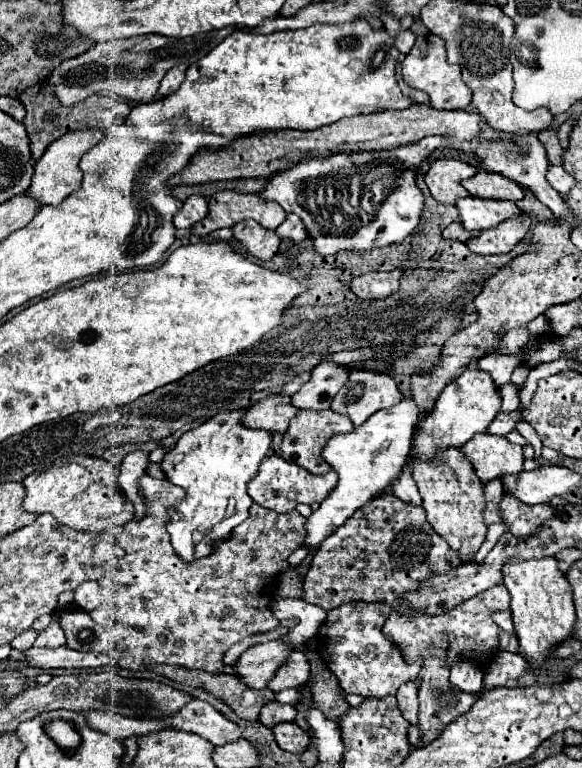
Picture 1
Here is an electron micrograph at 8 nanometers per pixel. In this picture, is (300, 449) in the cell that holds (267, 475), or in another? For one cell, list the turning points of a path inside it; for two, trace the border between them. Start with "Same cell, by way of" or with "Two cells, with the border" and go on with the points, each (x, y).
Two cells, with the border (280, 455), (289, 463), (296, 463), (299, 467), (303, 467), (303, 469), (307, 469), (307, 471), (315, 475), (327, 473), (332, 468)

